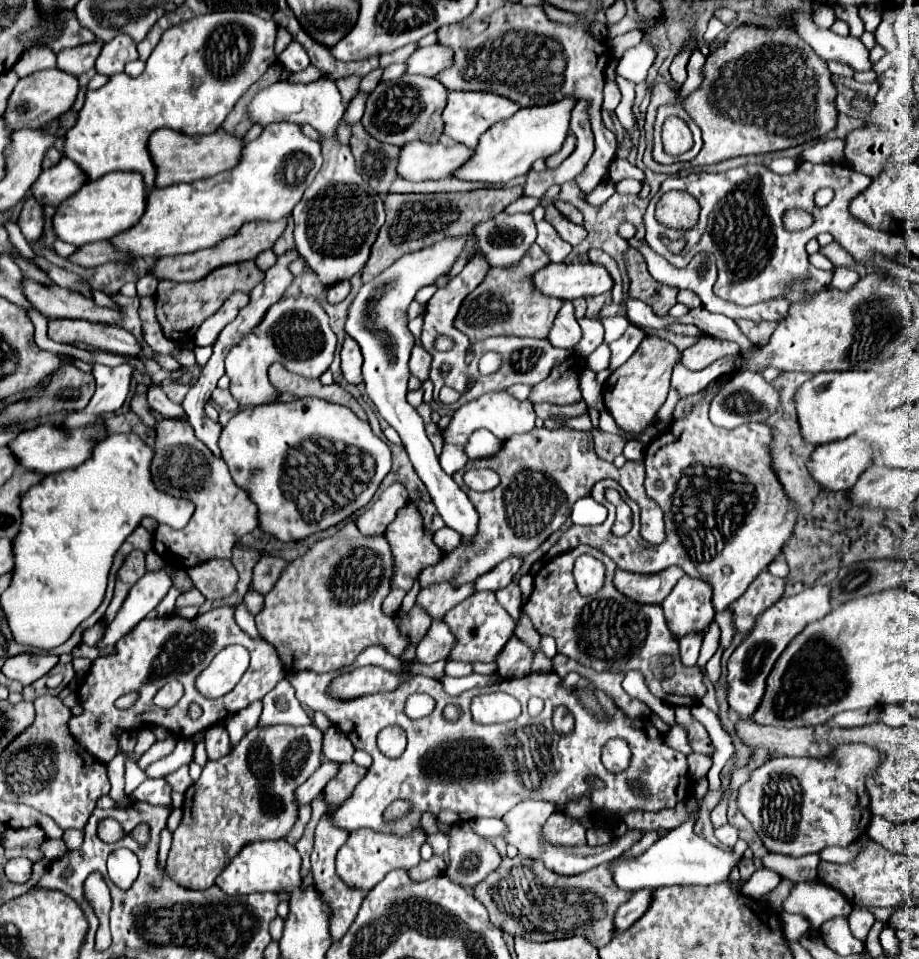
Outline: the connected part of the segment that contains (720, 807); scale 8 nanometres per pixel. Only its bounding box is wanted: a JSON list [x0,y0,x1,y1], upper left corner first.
[711,788,735,828]

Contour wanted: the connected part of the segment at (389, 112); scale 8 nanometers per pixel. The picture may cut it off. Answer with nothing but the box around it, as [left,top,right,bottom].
[361,76,447,146]

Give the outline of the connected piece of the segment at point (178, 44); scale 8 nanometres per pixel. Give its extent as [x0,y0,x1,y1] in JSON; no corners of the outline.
[63,12,277,190]

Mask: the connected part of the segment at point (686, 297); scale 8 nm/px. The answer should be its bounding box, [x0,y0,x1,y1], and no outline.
[677,289,701,308]

